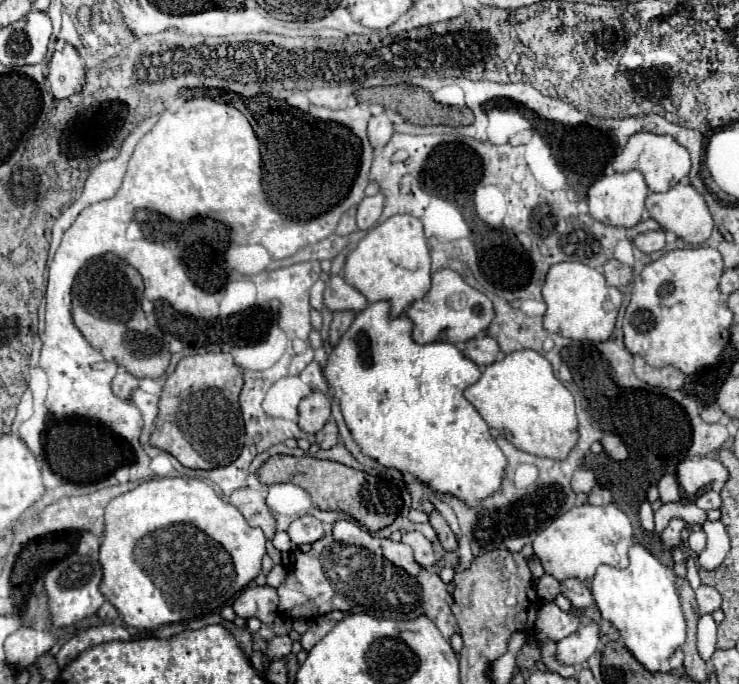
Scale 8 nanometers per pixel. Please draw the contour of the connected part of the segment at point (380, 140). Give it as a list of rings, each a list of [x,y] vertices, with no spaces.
[[[384,113],[368,121],[368,139],[376,151],[380,151],[390,141],[392,133],[394,133],[394,125]]]

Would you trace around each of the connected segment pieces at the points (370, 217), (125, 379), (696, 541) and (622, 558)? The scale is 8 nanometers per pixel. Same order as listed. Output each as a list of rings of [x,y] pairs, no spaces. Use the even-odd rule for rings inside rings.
[[[378,193],[374,197],[366,197],[360,205],[358,205],[358,211],[356,211],[356,223],[358,223],[358,229],[366,231],[370,227],[376,225],[376,221],[380,219],[382,215],[382,209],[384,209],[384,195]]]
[[[120,369],[116,373],[116,377],[112,379],[112,391],[120,399],[128,399],[136,387],[138,387],[138,379],[134,375],[130,375],[128,371],[124,371],[124,369]]]
[[[700,529],[700,531],[694,531],[694,533],[690,533],[690,539],[688,539],[688,547],[698,555],[698,553],[702,553],[704,551],[704,547],[706,547],[706,533]]]
[[[582,503],[580,507],[572,507],[558,519],[550,523],[538,537],[534,539],[534,555],[542,561],[542,567],[548,575],[558,581],[576,577],[584,583],[590,583],[596,569],[600,565],[612,565],[624,569],[628,565],[628,549],[634,545],[632,523],[616,505],[590,505]]]

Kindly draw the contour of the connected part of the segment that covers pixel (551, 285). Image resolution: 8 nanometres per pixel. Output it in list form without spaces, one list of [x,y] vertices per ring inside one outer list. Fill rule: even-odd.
[[[580,261],[556,263],[546,275],[542,287],[542,297],[546,301],[544,329],[550,333],[560,333],[562,337],[576,341],[606,341],[616,323],[618,309],[622,305],[622,293],[616,287],[608,287],[604,275]]]

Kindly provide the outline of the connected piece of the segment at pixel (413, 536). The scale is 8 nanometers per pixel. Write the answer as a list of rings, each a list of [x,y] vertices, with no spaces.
[[[418,531],[414,533],[404,533],[402,541],[406,545],[410,545],[414,549],[414,559],[422,565],[422,567],[434,567],[436,559],[434,559],[434,551],[432,551],[432,543]]]

